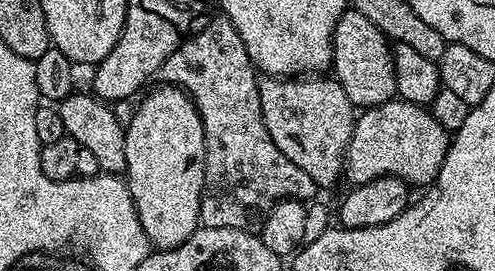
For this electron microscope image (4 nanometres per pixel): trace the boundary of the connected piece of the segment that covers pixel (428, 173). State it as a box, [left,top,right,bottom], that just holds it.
[344,100,450,188]

